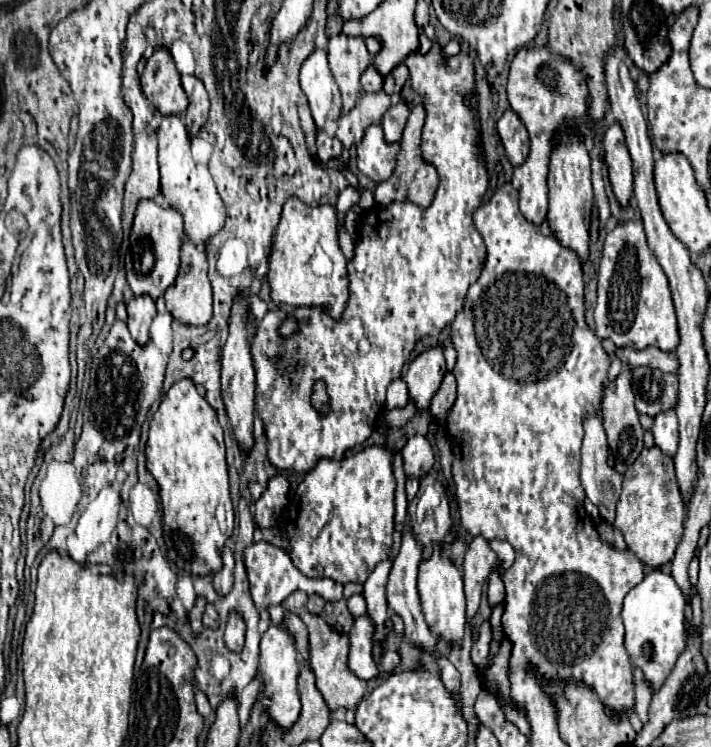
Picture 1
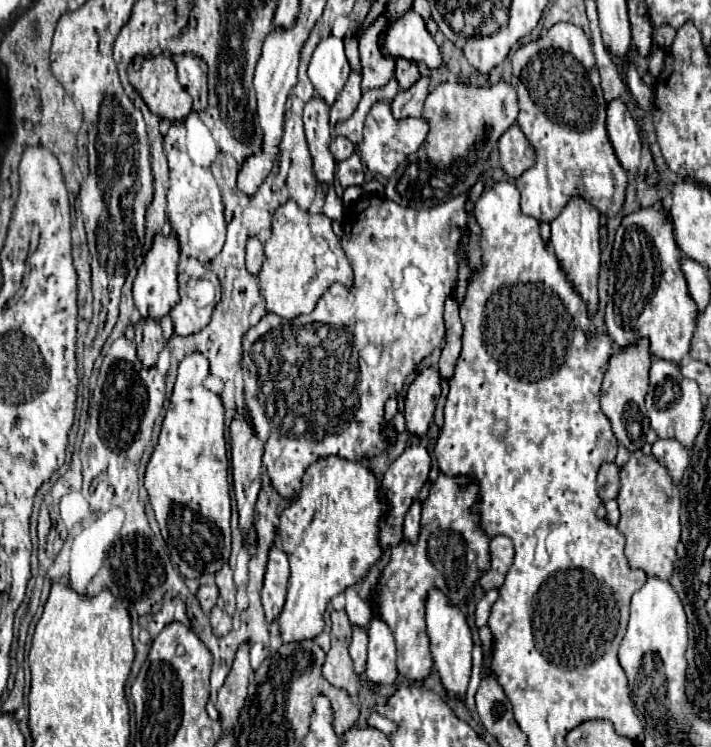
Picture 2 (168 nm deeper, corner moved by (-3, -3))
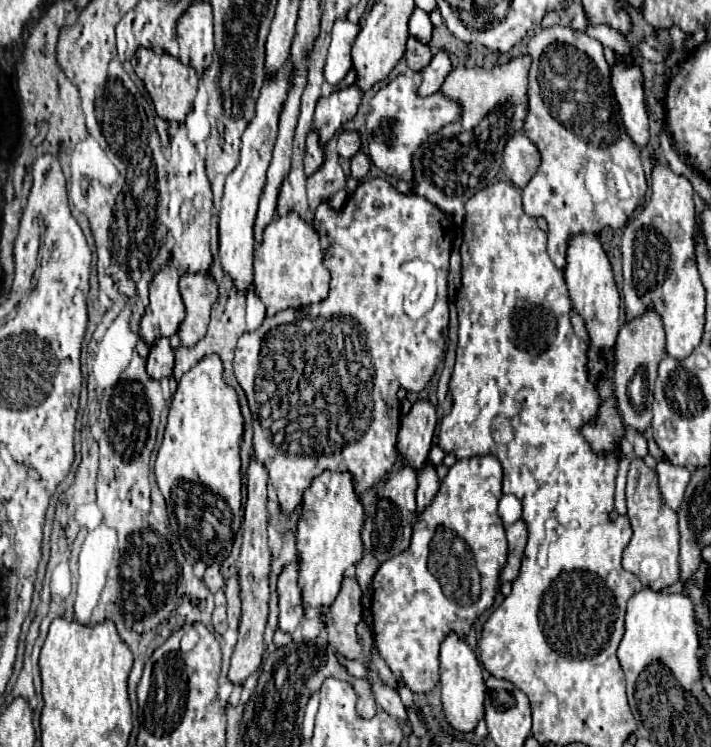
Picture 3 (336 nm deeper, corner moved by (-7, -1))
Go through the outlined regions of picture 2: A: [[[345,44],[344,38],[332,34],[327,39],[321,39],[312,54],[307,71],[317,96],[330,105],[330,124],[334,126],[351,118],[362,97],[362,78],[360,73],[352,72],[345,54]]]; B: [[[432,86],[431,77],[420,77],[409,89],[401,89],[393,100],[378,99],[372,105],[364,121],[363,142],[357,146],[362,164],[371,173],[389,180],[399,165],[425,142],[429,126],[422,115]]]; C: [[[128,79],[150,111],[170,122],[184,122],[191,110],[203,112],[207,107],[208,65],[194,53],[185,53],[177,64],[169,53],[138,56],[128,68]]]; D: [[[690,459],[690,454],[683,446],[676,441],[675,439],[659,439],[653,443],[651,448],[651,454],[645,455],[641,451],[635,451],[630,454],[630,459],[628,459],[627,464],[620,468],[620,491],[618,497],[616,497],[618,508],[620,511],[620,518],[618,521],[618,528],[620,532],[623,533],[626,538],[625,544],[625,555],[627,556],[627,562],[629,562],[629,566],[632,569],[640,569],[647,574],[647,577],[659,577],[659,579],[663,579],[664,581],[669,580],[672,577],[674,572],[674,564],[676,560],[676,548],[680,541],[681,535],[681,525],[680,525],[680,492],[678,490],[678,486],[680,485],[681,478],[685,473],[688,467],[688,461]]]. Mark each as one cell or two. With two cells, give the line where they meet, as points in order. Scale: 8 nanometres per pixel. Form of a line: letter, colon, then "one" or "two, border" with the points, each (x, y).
A: two, border (352, 72), (346, 78), (334, 103), (330, 106)
B: two, border (392, 100), (391, 112), (394, 116), (400, 119), (407, 116), (422, 116)
C: two, border (176, 64), (176, 77), (191, 96), (192, 109)
D: two, border (651, 453), (666, 469), (670, 479), (677, 486)

